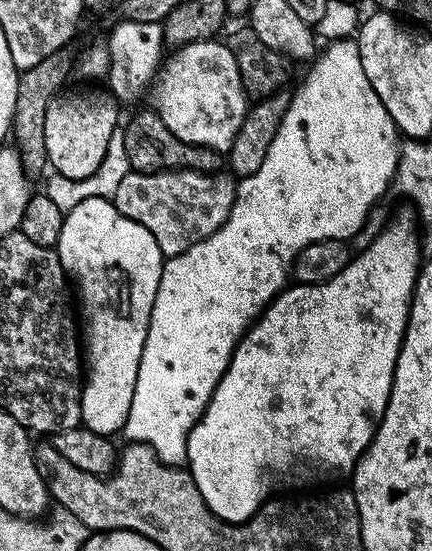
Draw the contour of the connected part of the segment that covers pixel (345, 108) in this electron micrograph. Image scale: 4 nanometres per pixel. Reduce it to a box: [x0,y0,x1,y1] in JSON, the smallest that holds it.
[124,38,399,466]

